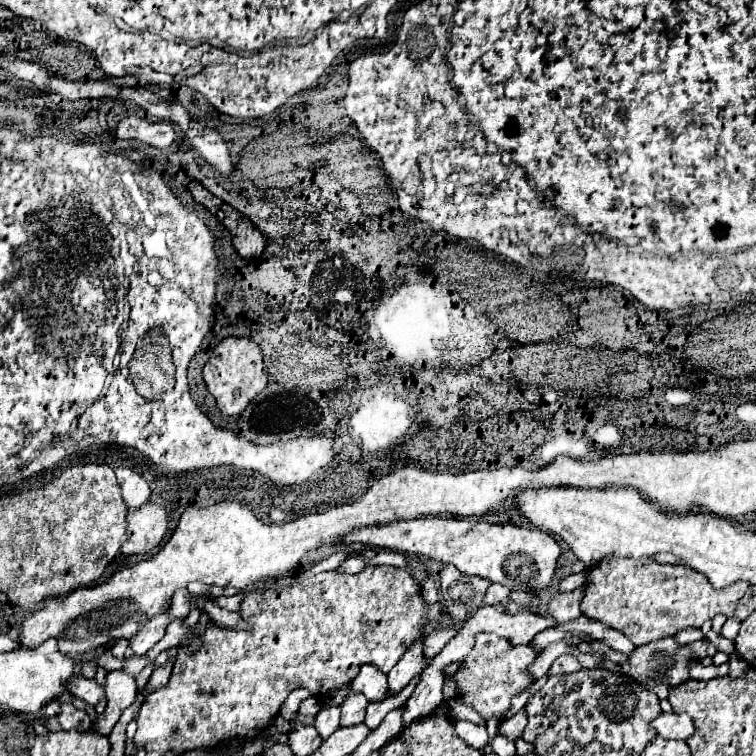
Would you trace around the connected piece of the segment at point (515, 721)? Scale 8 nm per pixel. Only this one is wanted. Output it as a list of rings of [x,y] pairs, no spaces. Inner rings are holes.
[[[517,712],[513,718],[501,722],[499,732],[505,734],[505,736],[509,736],[511,740],[515,740],[523,732],[525,726],[527,726],[527,712]]]

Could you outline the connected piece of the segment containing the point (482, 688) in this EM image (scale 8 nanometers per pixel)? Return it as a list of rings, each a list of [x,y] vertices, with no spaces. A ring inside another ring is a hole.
[[[481,634],[475,640],[475,648],[465,658],[465,666],[457,670],[457,694],[467,704],[473,704],[475,710],[481,714],[483,720],[489,720],[493,716],[501,718],[511,704],[511,698],[517,692],[527,690],[533,686],[533,680],[525,672],[525,668],[535,660],[535,650],[529,644],[511,646],[507,640],[495,636],[495,634]]]

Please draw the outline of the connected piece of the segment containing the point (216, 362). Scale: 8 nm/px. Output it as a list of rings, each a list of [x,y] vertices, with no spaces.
[[[225,338],[221,340],[205,368],[203,368],[203,378],[207,384],[207,390],[215,396],[217,400],[217,408],[225,414],[225,416],[237,416],[245,410],[245,406],[253,400],[255,394],[259,394],[265,386],[267,386],[267,376],[263,372],[263,358],[261,358],[261,348],[249,340],[249,338]]]

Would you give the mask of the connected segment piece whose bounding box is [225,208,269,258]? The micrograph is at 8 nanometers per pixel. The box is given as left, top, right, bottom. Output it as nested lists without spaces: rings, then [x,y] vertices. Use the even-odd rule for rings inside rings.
[[[229,208],[231,216],[225,218],[225,226],[233,236],[233,246],[243,258],[257,258],[267,248],[267,238],[259,228],[253,228],[253,222],[239,214],[235,208]]]

